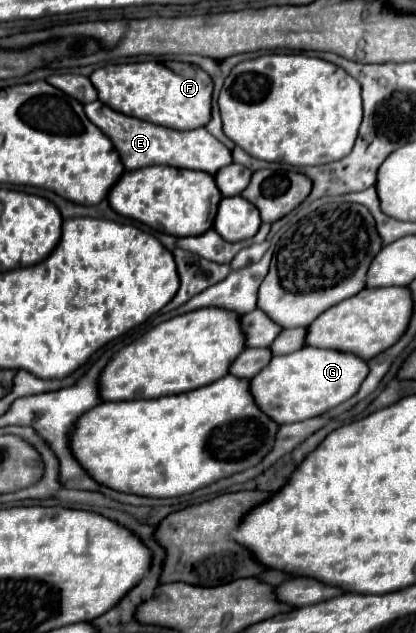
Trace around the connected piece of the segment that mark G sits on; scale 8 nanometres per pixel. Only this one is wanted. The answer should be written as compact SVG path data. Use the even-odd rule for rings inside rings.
M307 346L291 354L273 356L271 364L251 380L251 394L259 408L277 420L277 424L291 424L325 414L349 400L365 378L367 362L357 354Z

